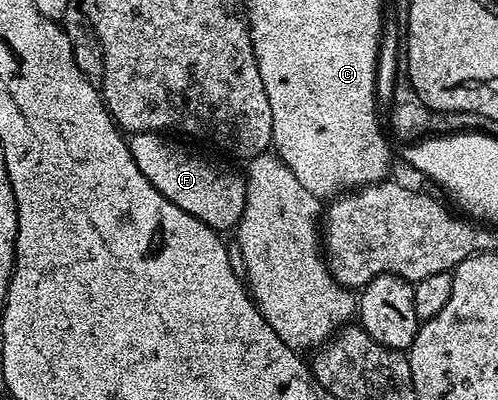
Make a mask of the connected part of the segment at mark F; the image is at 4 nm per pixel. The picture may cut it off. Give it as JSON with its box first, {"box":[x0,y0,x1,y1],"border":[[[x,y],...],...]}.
{"box":[130,132,246,234],"border":[[[136,132],[130,137],[137,170],[141,170],[141,174],[145,174],[151,185],[162,196],[169,198],[173,206],[181,206],[185,214],[193,214],[193,218],[205,222],[205,226],[214,228],[220,234],[226,233],[226,228],[234,229],[245,210],[246,179],[240,173],[238,176],[235,172],[226,172],[210,164],[203,156],[194,156],[189,149],[167,138],[158,132]]]}

